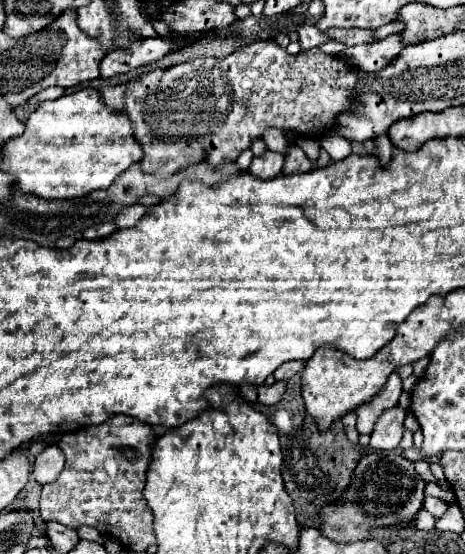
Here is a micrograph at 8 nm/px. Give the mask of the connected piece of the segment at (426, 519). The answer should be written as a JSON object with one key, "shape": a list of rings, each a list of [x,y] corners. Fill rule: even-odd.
{"shape":[[[420,511],[418,513],[418,517],[416,517],[416,527],[418,529],[422,529],[422,531],[430,531],[430,529],[434,529],[434,523],[436,523],[436,519],[428,513],[428,511]]]}

